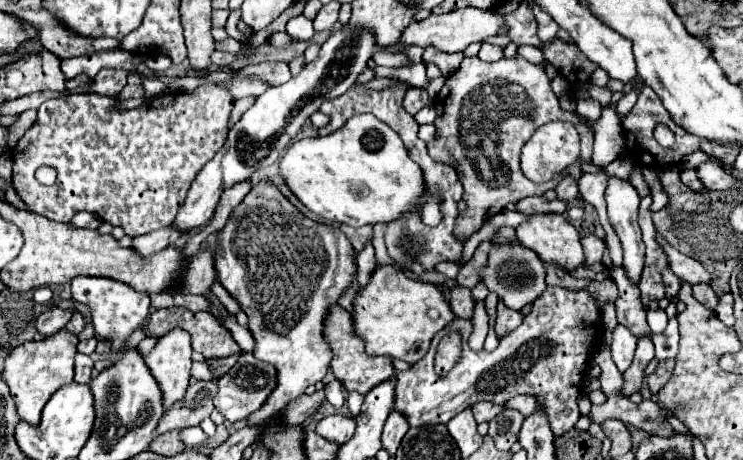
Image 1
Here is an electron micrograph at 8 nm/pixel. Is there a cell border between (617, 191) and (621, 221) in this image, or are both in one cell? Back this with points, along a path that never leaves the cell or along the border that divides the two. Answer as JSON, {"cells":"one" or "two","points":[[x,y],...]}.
{"cells":"one","points":[[620,207]]}

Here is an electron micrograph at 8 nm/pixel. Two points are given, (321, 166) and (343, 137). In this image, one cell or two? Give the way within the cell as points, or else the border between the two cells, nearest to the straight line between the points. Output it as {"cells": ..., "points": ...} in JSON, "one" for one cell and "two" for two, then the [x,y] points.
{"cells":"one","points":[[327,156]]}

